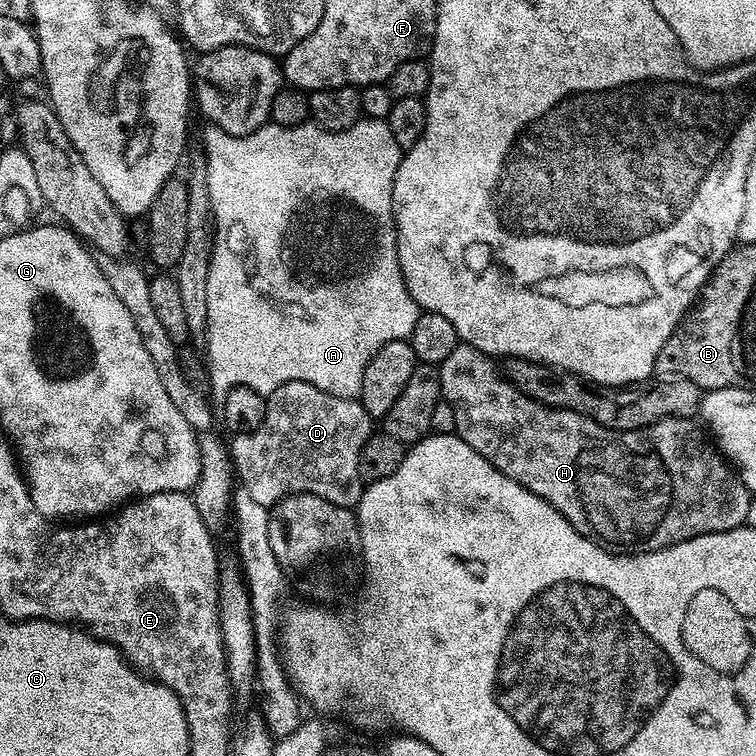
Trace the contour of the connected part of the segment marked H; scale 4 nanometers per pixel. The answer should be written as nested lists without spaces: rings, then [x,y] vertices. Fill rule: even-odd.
[[[457,343],[456,348],[450,350],[450,355],[438,367],[440,369],[440,395],[443,400],[450,402],[450,406],[454,406],[455,435],[464,439],[466,446],[478,450],[478,454],[482,454],[482,458],[486,458],[486,462],[490,462],[498,470],[502,470],[502,474],[506,474],[506,478],[514,478],[514,482],[526,486],[526,490],[530,490],[534,494],[538,494],[538,498],[550,502],[550,506],[554,506],[554,510],[558,510],[558,514],[562,514],[562,518],[566,518],[566,522],[570,522],[570,526],[574,526],[574,530],[578,530],[583,536],[596,541],[597,544],[620,554],[657,552],[663,548],[674,546],[678,542],[698,538],[702,534],[718,534],[748,524],[748,511],[753,499],[748,487],[741,482],[739,475],[730,467],[729,461],[714,447],[713,441],[706,435],[705,429],[699,423],[695,424],[697,422],[695,419],[671,416],[669,420],[659,420],[645,428],[619,432],[617,428],[607,428],[582,414],[574,414],[574,410],[551,408],[526,394],[522,394],[509,382],[493,357],[479,352],[477,348],[469,344]]]

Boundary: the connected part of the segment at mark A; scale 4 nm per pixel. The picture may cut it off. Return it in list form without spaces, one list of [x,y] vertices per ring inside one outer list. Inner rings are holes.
[[[362,118],[353,128],[349,128],[346,132],[325,132],[318,130],[315,123],[312,122],[299,124],[298,127],[291,130],[286,130],[282,126],[269,122],[248,136],[231,136],[215,126],[209,127],[207,130],[209,131],[208,148],[206,147],[209,198],[212,203],[212,211],[216,222],[215,235],[219,239],[220,236],[224,239],[224,244],[217,243],[213,247],[212,261],[210,262],[210,280],[206,282],[206,310],[208,311],[208,335],[206,337],[208,352],[206,351],[206,363],[208,366],[208,377],[212,383],[210,389],[211,399],[216,402],[223,402],[228,391],[238,386],[246,386],[250,390],[258,390],[258,394],[267,397],[274,390],[278,390],[278,386],[282,386],[286,382],[310,382],[310,386],[318,386],[318,390],[326,390],[338,398],[346,398],[347,400],[357,399],[362,390],[362,374],[366,370],[370,358],[386,342],[408,340],[414,330],[414,322],[418,322],[422,311],[414,302],[410,290],[406,288],[406,282],[402,278],[402,270],[398,262],[398,238],[396,237],[396,219],[394,218],[394,174],[398,174],[402,149],[398,146],[398,142],[394,142],[394,134],[390,134],[390,126],[383,120]]]

